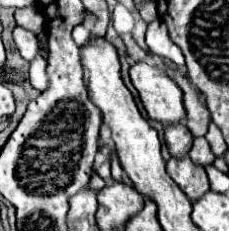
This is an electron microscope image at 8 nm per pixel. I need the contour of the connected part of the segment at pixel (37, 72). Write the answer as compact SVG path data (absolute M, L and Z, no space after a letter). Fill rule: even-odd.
M42 43L39 44L39 54L30 63L29 76L31 85L43 92L47 86L47 74L45 74L45 66L47 66L47 54L43 49Z

